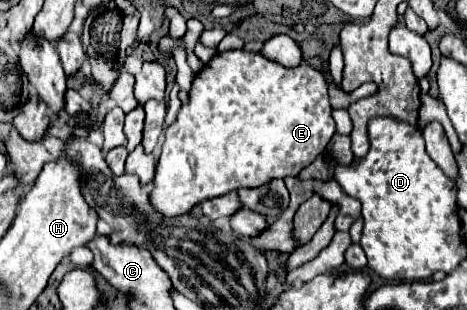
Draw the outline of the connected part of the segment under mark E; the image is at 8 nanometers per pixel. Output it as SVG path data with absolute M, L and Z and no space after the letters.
M225 51L217 53L193 79L189 103L179 109L179 115L165 131L163 153L157 161L153 191L149 195L155 211L167 217L189 213L193 205L225 195L239 187L259 187L275 177L295 177L303 165L315 161L325 151L335 133L327 83L317 69L303 63L287 69L279 63L265 59L259 53Z

